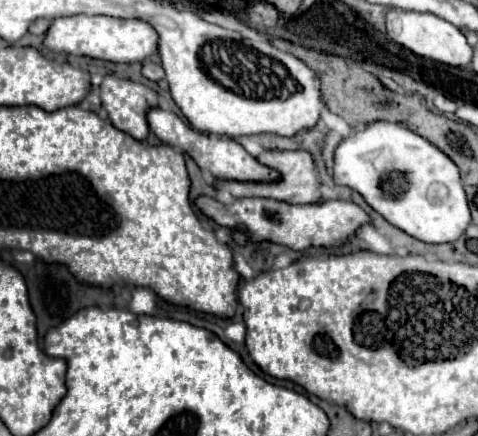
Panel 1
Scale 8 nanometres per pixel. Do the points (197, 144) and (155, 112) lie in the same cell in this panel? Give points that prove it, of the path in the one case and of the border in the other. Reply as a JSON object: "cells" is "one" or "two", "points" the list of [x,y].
{"cells":"one","points":[[178,143]]}

